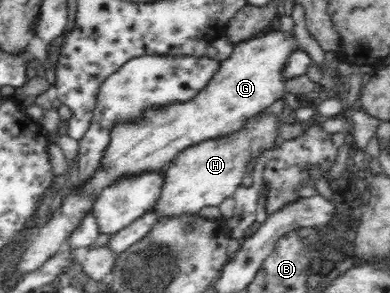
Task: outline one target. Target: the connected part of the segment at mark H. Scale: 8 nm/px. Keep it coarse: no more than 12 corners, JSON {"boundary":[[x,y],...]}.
{"boundary":[[276,116],[185,148],[165,166],[164,220],[219,206],[248,160],[276,140]]}

